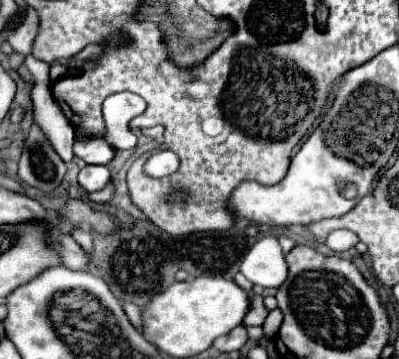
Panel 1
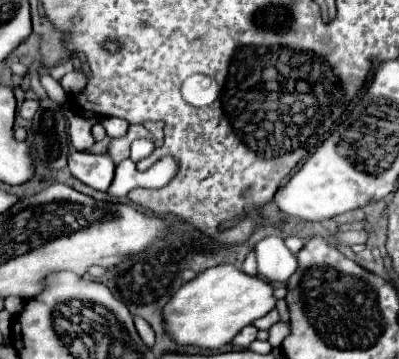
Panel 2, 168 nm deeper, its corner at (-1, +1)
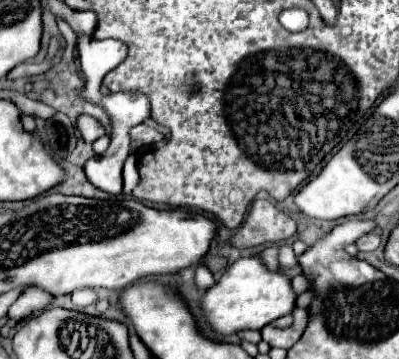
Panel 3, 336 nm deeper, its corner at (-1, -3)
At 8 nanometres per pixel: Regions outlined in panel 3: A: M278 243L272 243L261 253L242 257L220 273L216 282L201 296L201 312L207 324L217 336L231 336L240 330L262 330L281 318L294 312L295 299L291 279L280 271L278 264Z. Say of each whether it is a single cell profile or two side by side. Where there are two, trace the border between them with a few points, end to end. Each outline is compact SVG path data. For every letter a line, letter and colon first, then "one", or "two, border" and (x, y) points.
A: two, border (255, 257), (258, 257), (269, 270), (279, 271)

